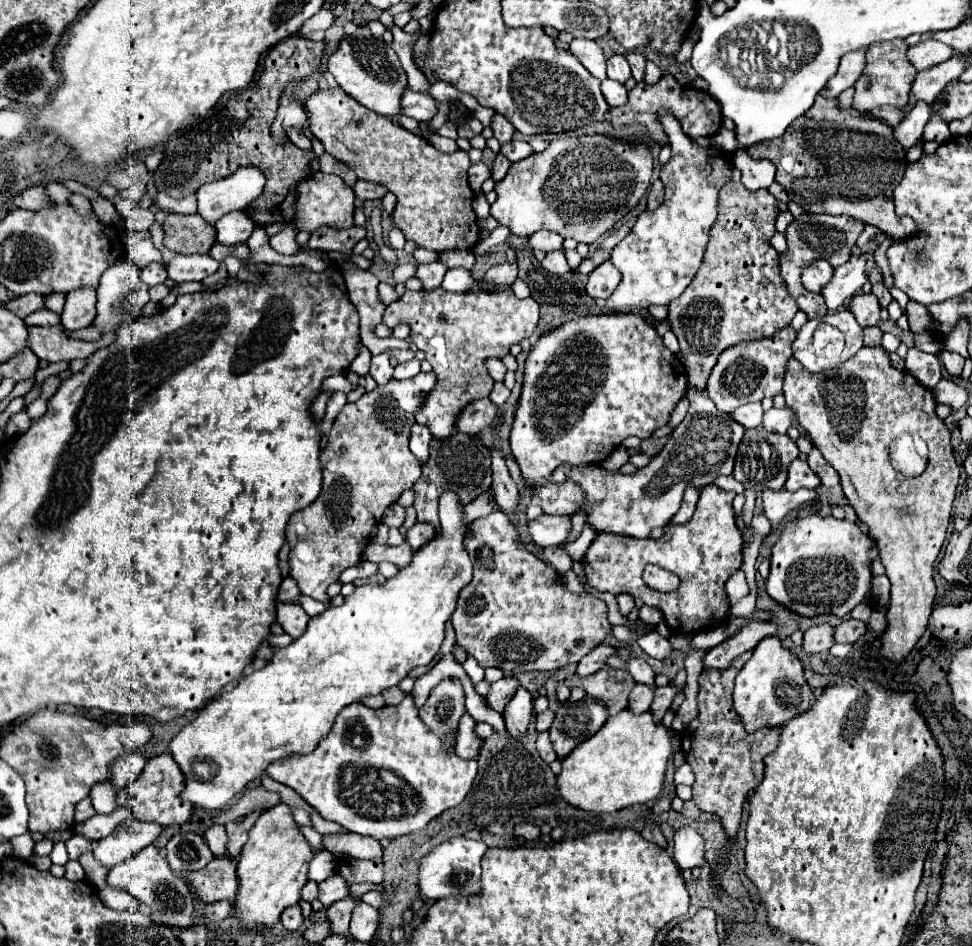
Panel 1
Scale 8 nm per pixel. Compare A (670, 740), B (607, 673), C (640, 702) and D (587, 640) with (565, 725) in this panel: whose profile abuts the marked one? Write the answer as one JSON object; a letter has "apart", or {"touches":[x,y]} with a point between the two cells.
{"A":{"touches":[586,739]},"B":{"touches":[601,702]},"C":"apart","D":"apart"}

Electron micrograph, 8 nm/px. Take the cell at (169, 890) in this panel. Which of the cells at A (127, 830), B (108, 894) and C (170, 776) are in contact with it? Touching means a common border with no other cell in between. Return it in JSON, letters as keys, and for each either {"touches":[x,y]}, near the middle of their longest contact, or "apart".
{"A":{"touches":[132,855]},"B":{"touches":[128,893]},"C":"apart"}

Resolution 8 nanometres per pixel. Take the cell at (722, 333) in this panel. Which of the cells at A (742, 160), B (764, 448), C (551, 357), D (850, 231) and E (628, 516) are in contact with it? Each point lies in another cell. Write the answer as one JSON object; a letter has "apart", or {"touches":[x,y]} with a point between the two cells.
{"A":{"touches":[751,189]},"B":"apart","C":{"touches":[685,373]},"D":{"touches":[786,283]},"E":{"touches":[696,390]}}

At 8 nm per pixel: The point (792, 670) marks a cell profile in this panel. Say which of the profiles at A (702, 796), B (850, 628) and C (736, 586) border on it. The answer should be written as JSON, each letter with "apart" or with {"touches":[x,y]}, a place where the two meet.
{"A":{"touches":[735,709]},"B":"apart","C":"apart"}

